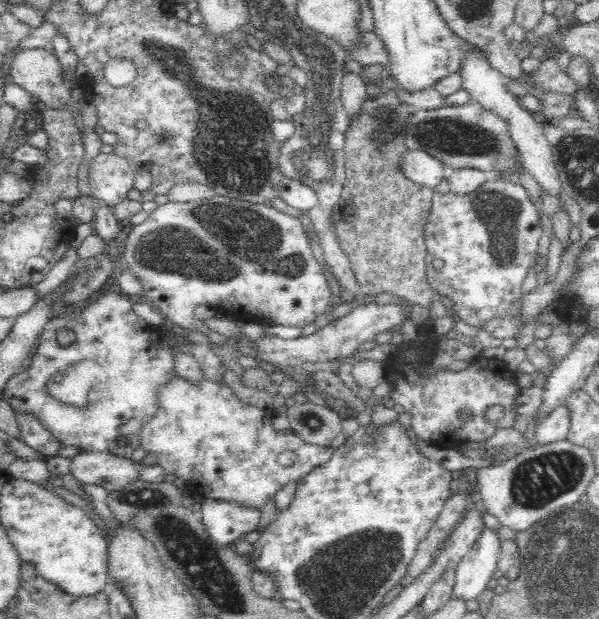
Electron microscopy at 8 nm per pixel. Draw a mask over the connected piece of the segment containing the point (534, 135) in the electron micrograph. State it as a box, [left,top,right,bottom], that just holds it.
[459,55,562,198]

